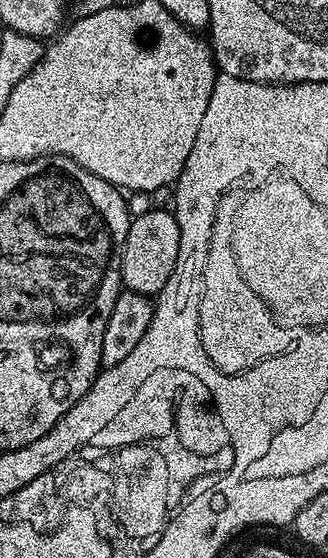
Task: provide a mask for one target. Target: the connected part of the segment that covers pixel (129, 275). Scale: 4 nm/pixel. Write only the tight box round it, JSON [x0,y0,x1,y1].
[120,206,180,295]

